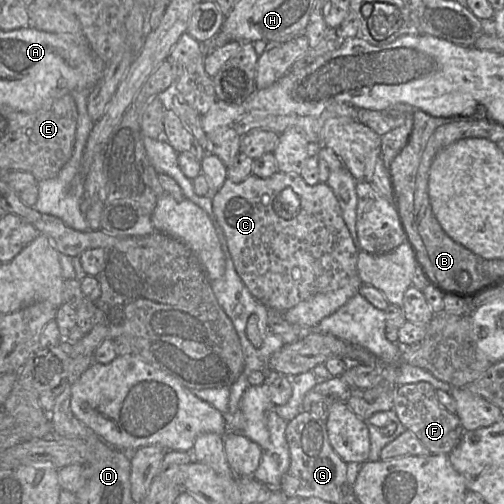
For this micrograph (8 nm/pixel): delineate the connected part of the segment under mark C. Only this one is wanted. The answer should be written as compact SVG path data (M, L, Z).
M277 172L268 178L250 175L244 181L235 183L229 178L212 198L213 212L217 223L223 229L227 246L233 260L235 270L252 296L268 309L284 312L312 296L336 290L346 283L346 277L357 273L357 259L360 250L355 246L351 234L343 220L339 203L326 183L308 185L300 174Z

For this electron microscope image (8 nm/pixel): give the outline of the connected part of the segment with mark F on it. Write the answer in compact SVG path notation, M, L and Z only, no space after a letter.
M427 382L404 384L395 389L392 410L406 431L383 447L380 452L381 460L410 455L448 455L459 443L465 429L458 416L439 402L436 391Z

